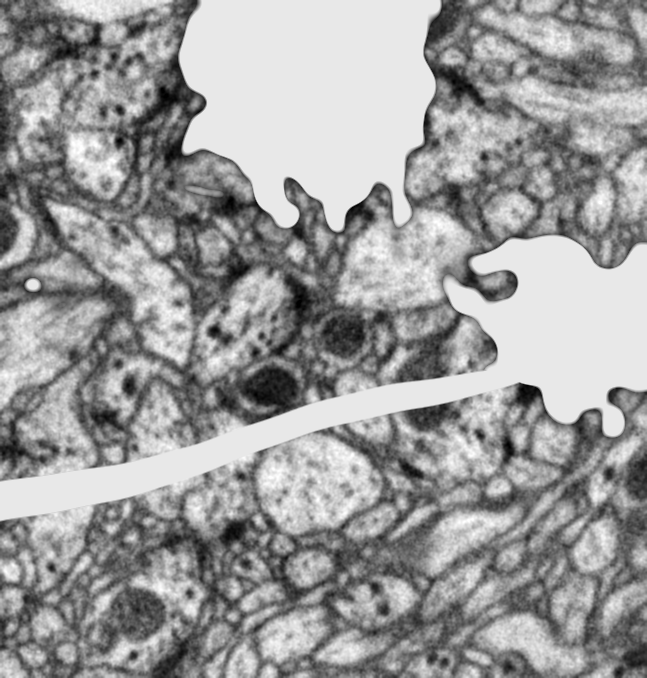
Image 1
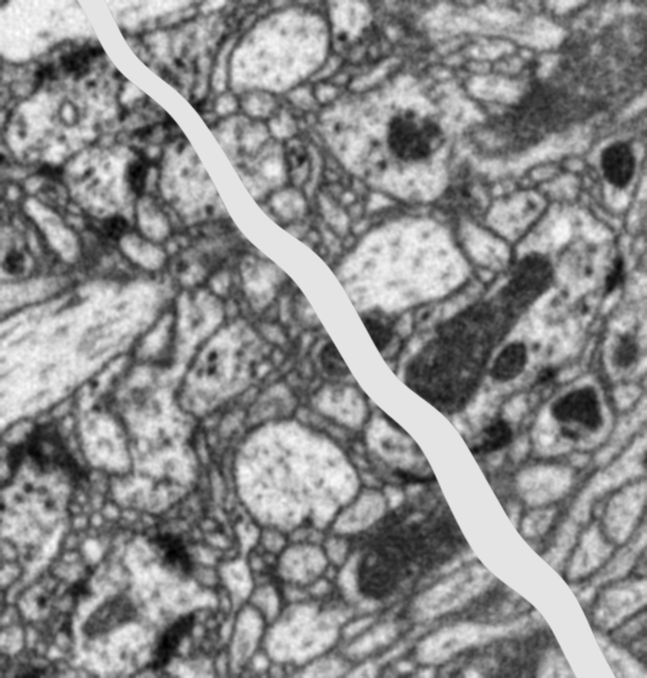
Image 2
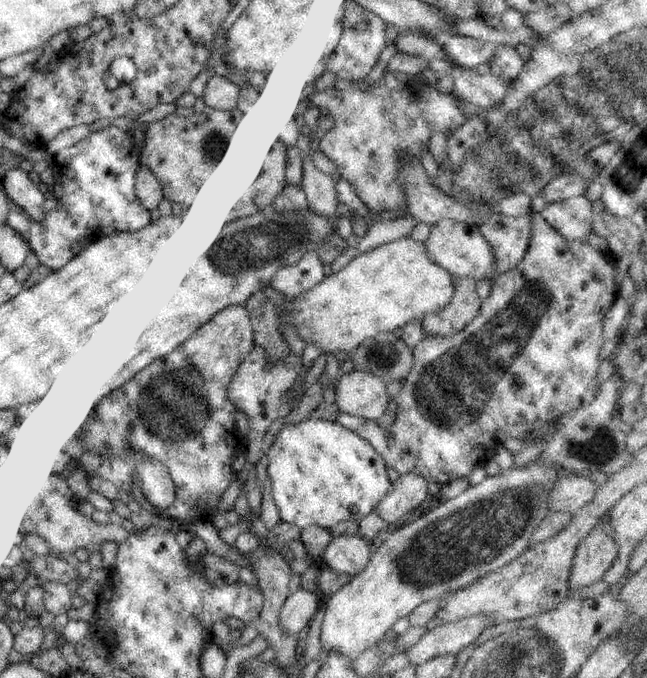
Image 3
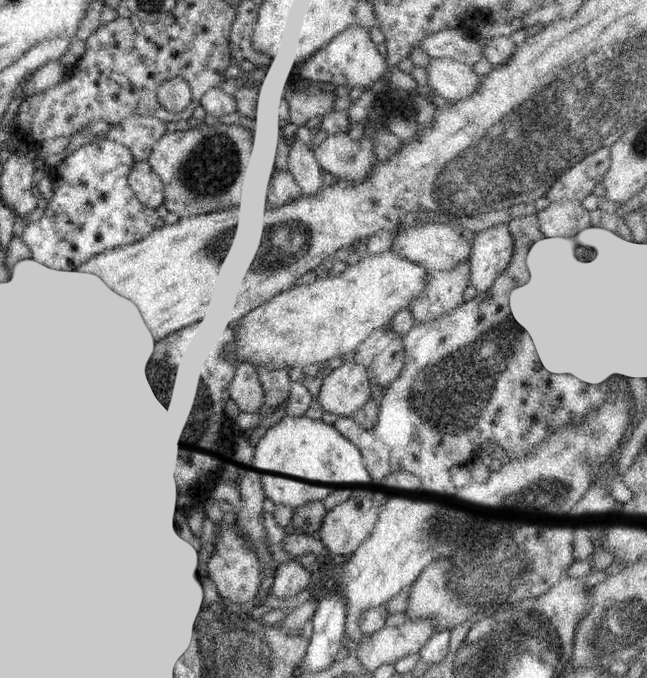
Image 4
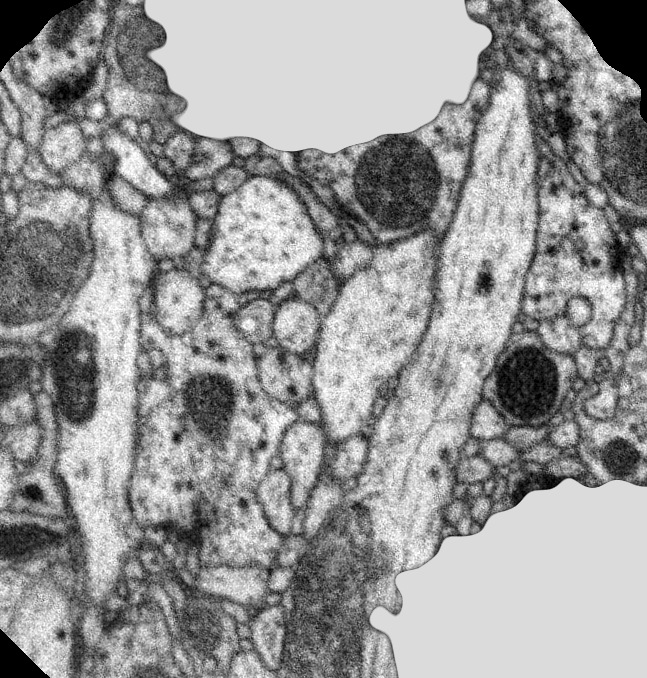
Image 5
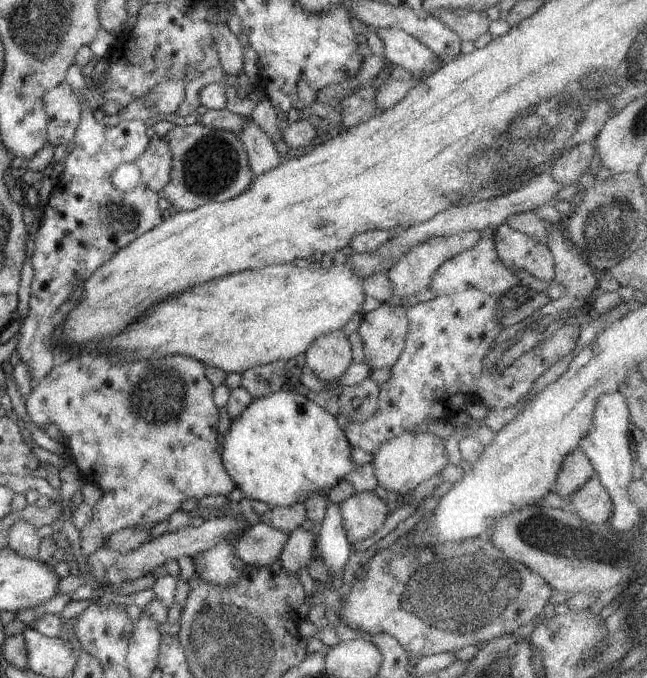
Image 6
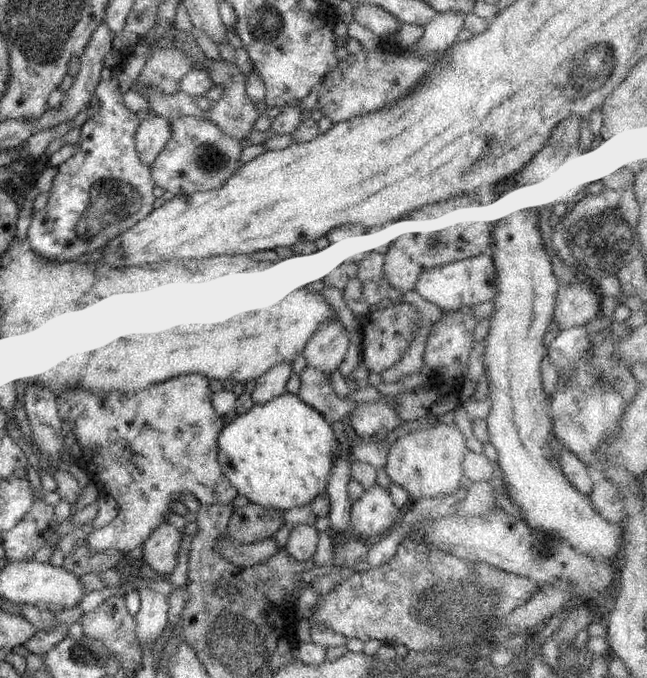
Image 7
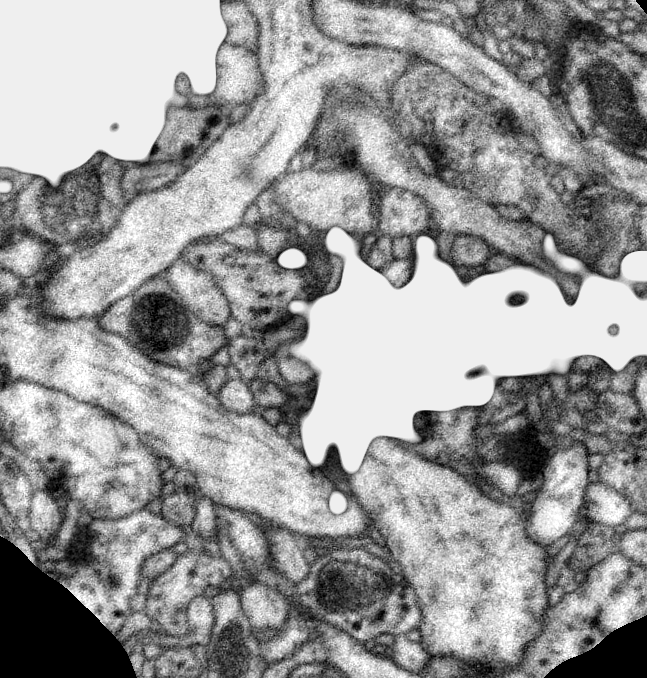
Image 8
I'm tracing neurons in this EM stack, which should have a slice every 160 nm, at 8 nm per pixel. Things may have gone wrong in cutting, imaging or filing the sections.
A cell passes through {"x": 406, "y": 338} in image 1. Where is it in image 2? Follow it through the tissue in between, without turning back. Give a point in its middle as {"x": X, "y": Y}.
{"x": 427, "y": 317}

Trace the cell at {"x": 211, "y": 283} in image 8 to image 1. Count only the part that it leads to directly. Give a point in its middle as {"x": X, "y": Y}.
{"x": 511, "y": 212}

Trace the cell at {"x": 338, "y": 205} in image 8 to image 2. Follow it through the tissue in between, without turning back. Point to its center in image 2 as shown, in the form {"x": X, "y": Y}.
{"x": 360, "y": 516}

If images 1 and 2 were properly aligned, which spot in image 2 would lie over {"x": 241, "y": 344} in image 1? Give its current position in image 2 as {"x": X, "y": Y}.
{"x": 232, "y": 363}

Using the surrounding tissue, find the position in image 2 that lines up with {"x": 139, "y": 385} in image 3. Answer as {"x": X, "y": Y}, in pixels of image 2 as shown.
{"x": 113, "y": 380}

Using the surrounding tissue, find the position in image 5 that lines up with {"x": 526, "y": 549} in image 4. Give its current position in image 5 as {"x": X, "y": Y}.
{"x": 24, "y": 318}

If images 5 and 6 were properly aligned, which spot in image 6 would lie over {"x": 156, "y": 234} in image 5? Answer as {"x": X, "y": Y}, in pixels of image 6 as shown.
{"x": 366, "y": 532}

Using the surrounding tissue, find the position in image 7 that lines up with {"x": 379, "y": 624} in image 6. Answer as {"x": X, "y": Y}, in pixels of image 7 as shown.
{"x": 385, "y": 642}

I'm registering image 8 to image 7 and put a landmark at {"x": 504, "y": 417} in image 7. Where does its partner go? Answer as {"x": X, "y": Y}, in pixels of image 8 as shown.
{"x": 262, "y": 163}

